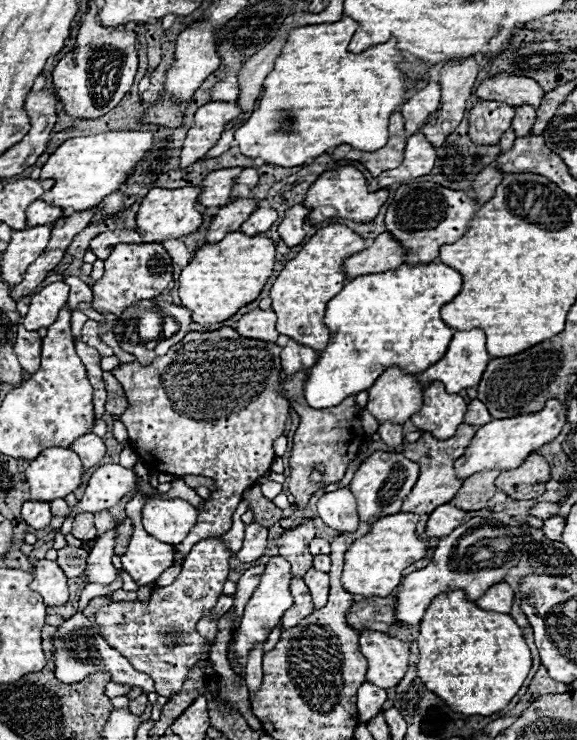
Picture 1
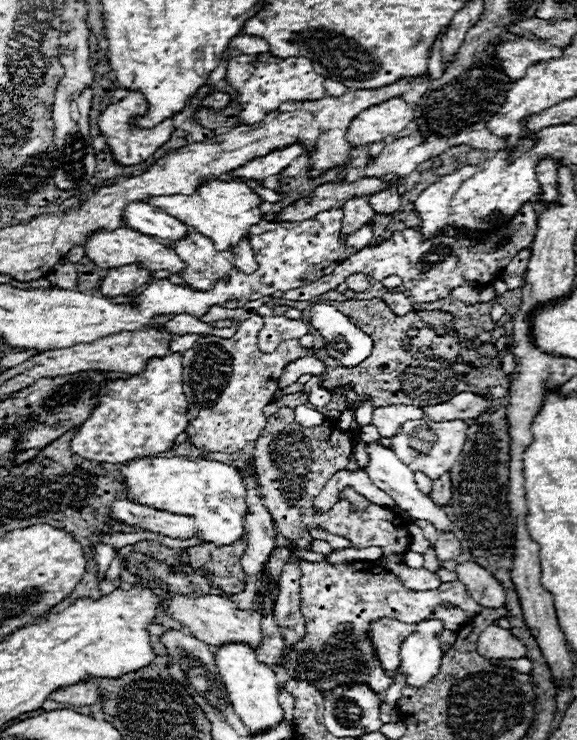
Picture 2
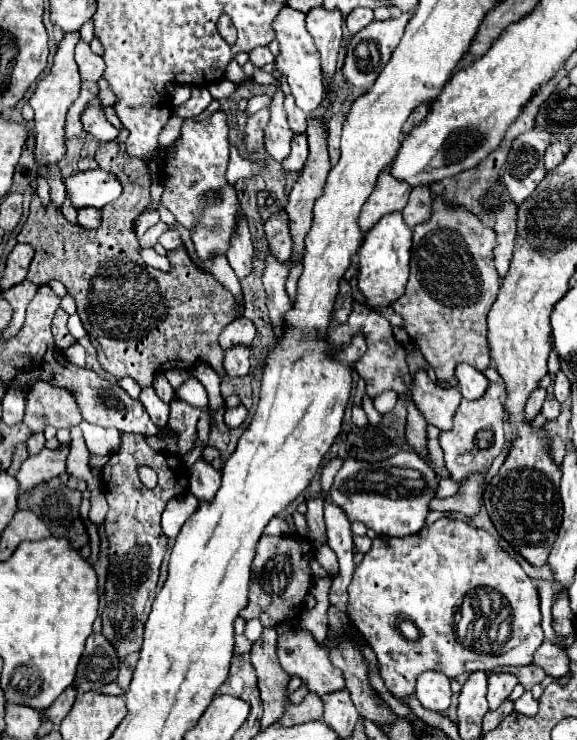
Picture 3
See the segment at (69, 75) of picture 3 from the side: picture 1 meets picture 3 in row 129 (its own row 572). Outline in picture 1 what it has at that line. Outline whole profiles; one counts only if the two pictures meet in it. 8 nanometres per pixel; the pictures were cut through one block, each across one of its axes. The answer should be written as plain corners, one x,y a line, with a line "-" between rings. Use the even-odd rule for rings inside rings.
38,560
30,590
38,592
46,606
64,606
68,602
68,584
62,568
52,560

